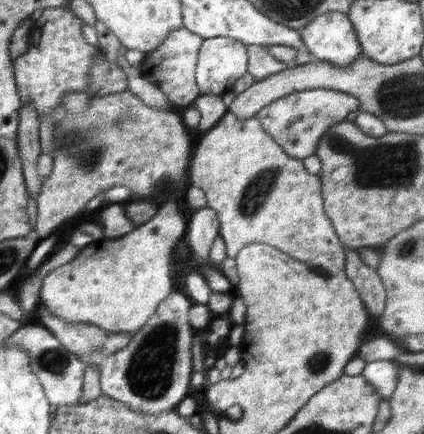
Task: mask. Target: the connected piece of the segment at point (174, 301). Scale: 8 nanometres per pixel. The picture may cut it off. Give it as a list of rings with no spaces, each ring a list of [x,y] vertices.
[[[173,291],[140,328],[128,346],[122,348],[99,367],[102,396],[114,398],[137,413],[161,415],[176,409],[185,399],[192,377],[192,327],[188,311],[192,301],[187,295]]]

